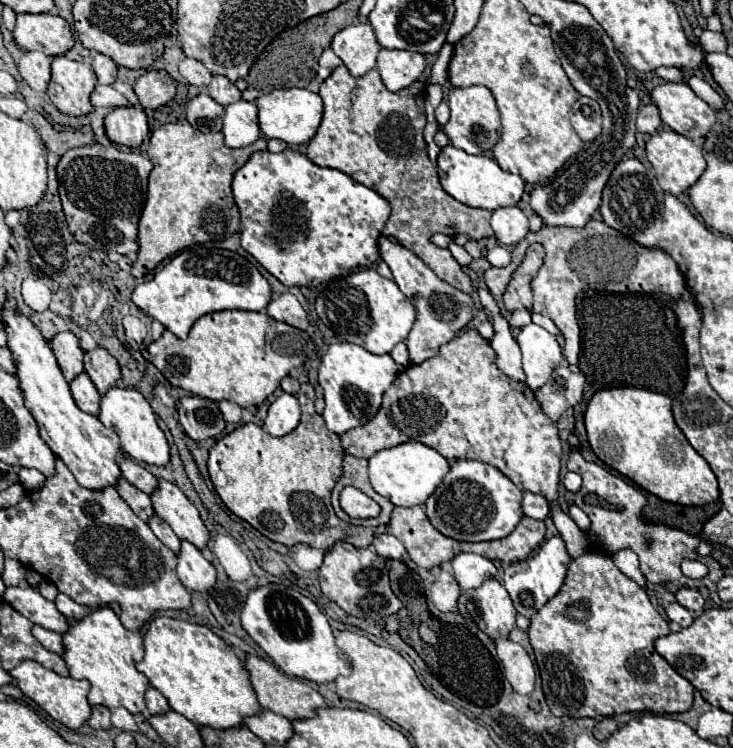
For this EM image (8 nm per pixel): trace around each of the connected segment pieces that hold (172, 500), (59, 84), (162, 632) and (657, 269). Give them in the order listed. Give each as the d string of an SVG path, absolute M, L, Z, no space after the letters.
M159 480L159 488L155 494L151 494L151 500L155 514L163 518L181 540L191 542L199 550L207 546L211 536L199 516L199 510L175 484Z
M55 56L51 62L51 80L47 96L59 112L71 116L83 116L93 110L89 94L97 84L95 72L83 62Z
M155 618L145 632L145 656L137 662L137 670L167 698L171 710L197 726L215 730L241 728L245 718L261 712L243 660L223 638L203 624Z
M589 220L585 228L541 228L539 232L529 232L515 248L513 260L505 268L489 268L485 272L485 282L495 298L501 298L511 274L525 258L525 250L539 242L545 248L545 262L531 282L533 290L533 312L549 316L565 338L563 356L569 364L577 364L581 352L581 332L577 326L577 292L583 290L605 290L605 292L645 292L645 294L669 294L679 298L685 290L685 276L681 274L677 262L661 248L645 248L621 232L605 226L601 220Z

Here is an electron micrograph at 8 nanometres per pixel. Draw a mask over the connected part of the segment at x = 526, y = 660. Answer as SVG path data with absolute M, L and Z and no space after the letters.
M509 638L495 640L495 646L497 646L497 656L499 656L499 662L503 666L505 678L509 680L513 690L517 694L533 692L535 668L533 668L529 654L525 652L525 648Z

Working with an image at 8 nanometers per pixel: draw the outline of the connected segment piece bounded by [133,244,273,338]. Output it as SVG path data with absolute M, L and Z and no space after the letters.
M191 246L173 256L151 280L133 290L133 302L149 316L159 320L177 338L185 338L191 326L205 314L219 310L265 312L271 300L271 286L261 272L241 254L221 248Z

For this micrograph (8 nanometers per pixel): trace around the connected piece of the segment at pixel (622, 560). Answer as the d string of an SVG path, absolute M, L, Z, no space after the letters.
M619 550L619 552L615 552L611 558L613 558L613 562L615 562L615 565L623 574L624 567L630 567L626 575L631 580L635 580L641 588L647 590L647 580L645 580L645 576L639 572L639 558L637 558L637 554L635 554L633 550Z

